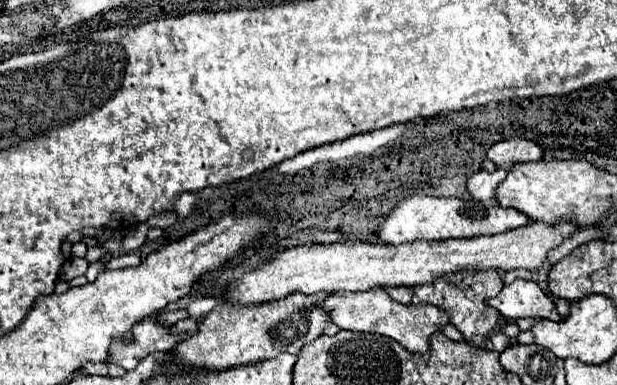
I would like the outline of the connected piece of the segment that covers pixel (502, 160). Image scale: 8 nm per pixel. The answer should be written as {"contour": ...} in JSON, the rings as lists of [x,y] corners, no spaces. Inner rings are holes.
{"contour":[[[519,137],[499,141],[487,151],[487,159],[491,159],[497,167],[503,167],[503,169],[507,169],[515,163],[539,161],[541,155],[543,155],[543,151],[537,143],[527,141],[527,139],[519,139]]]}

